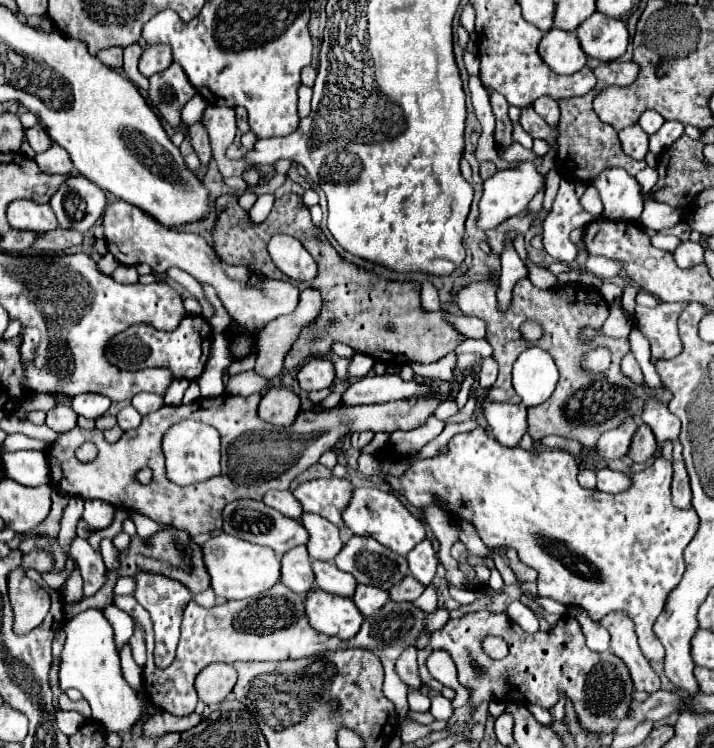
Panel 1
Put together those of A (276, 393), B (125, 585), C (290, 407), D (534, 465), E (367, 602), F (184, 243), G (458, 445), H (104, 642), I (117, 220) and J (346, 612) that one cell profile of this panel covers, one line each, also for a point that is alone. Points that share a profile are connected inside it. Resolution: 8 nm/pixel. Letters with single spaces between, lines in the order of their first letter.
A C
B
D G
E
F I
H
J

